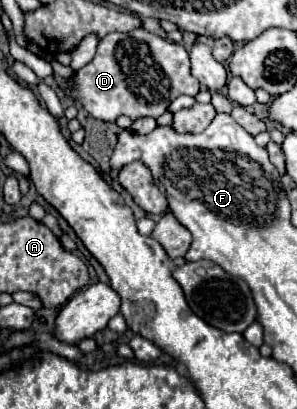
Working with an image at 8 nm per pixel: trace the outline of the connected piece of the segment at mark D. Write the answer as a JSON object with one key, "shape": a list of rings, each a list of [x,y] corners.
{"shape":[[[144,28],[126,34],[112,32],[102,38],[94,60],[78,70],[68,84],[70,88],[66,94],[78,98],[94,118],[104,122],[114,122],[122,114],[132,120],[142,116],[158,118],[180,94],[198,94],[198,80],[190,74],[188,52],[180,44],[160,38]]]}

